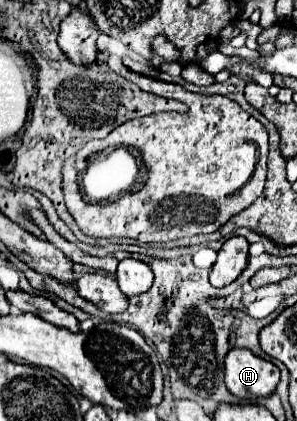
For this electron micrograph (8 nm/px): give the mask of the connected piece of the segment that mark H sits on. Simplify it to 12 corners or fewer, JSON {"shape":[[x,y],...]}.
{"shape":[[249,348],[225,356],[225,384],[241,400],[269,396],[279,368]]}

